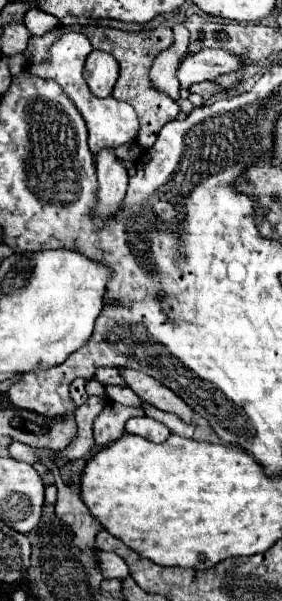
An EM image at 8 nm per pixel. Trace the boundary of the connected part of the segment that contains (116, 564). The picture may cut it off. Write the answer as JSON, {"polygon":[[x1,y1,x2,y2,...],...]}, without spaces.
{"polygon":[[96,551,94,559,96,559,104,579,124,579,124,577,128,577,128,565,120,555]]}

